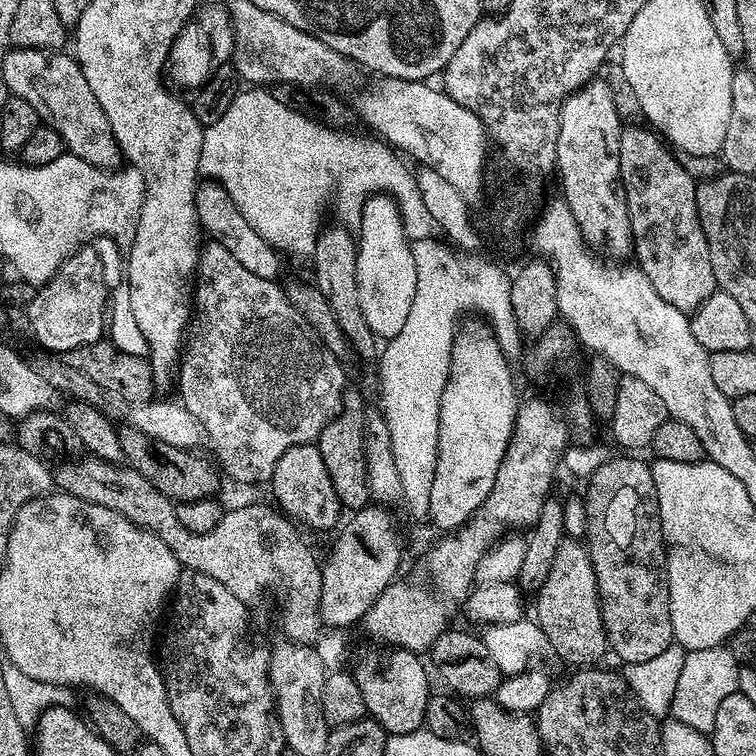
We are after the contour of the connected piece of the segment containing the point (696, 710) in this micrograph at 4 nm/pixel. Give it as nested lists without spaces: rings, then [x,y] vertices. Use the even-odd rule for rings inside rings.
[[[727,645],[707,647],[685,653],[681,677],[674,692],[671,715],[673,719],[699,732],[710,734],[715,728],[716,711],[730,694],[739,691],[738,674],[740,665],[729,652]]]

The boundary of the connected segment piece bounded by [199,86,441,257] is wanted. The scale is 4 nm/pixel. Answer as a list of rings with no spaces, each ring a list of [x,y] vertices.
[[[252,86],[248,88],[249,92],[245,90],[237,91],[234,102],[230,102],[230,106],[226,110],[226,114],[222,114],[222,118],[218,118],[218,122],[207,125],[204,130],[204,137],[202,138],[202,154],[200,155],[200,171],[199,175],[205,181],[216,181],[225,188],[227,194],[233,199],[234,206],[241,211],[242,217],[246,218],[247,222],[280,254],[289,252],[292,256],[308,256],[311,257],[316,250],[316,238],[321,231],[322,223],[320,224],[320,215],[324,212],[324,207],[331,202],[336,207],[336,212],[341,216],[343,223],[348,226],[356,226],[360,223],[360,215],[364,213],[364,204],[372,196],[383,194],[391,196],[400,207],[400,217],[404,223],[404,233],[408,235],[409,241],[425,240],[431,236],[439,237],[441,235],[438,222],[434,222],[434,218],[430,215],[428,207],[422,203],[422,190],[418,190],[418,182],[416,181],[416,173],[410,167],[407,168],[405,157],[401,155],[397,149],[393,148],[391,144],[385,142],[383,139],[377,138],[375,135],[367,134],[368,136],[351,136],[350,133],[344,132],[348,130],[341,130],[336,126],[329,126],[320,123],[319,120],[313,118],[311,115],[303,112],[295,112],[295,110],[288,104],[283,104],[280,101],[279,95],[273,94],[271,91],[265,90],[260,86]]]

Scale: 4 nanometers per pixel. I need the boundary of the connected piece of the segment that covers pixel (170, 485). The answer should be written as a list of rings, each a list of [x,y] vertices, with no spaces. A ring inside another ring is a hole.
[[[127,426],[119,429],[120,445],[127,467],[138,470],[154,490],[158,490],[163,496],[167,496],[173,502],[185,504],[195,500],[207,500],[215,497],[216,487],[220,480],[216,477],[217,469],[196,457],[195,451],[170,446],[166,442],[158,442],[150,438],[150,434],[142,434],[142,430]]]

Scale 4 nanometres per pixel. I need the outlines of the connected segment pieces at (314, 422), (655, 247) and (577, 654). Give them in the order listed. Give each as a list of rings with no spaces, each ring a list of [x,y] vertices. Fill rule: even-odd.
[[[205,243],[200,250],[200,261],[196,267],[196,282],[194,285],[194,307],[192,318],[186,333],[184,347],[178,361],[178,384],[180,380],[179,403],[184,405],[190,414],[200,424],[200,431],[212,443],[214,451],[220,455],[219,467],[229,472],[240,484],[267,485],[274,474],[274,466],[278,466],[278,458],[290,450],[290,446],[299,444],[316,444],[320,439],[324,427],[340,413],[344,406],[346,383],[344,384],[344,368],[341,357],[335,356],[323,345],[323,342],[314,330],[310,328],[302,314],[288,301],[285,289],[276,280],[267,280],[252,274],[241,265],[220,243]]]
[[[636,126],[621,127],[618,158],[626,206],[630,210],[634,260],[646,274],[650,286],[654,286],[658,298],[666,298],[670,306],[678,306],[678,310],[691,314],[697,312],[702,302],[706,302],[706,298],[710,298],[710,294],[718,288],[714,266],[710,266],[710,246],[706,242],[706,234],[696,209],[697,181],[686,174],[677,153],[651,127],[632,127]]]
[[[566,538],[554,554],[554,563],[546,582],[538,586],[534,619],[546,634],[548,648],[556,651],[572,666],[596,666],[609,651],[606,630],[602,622],[598,582],[587,547],[579,539]],[[540,592],[540,593],[539,593]]]

